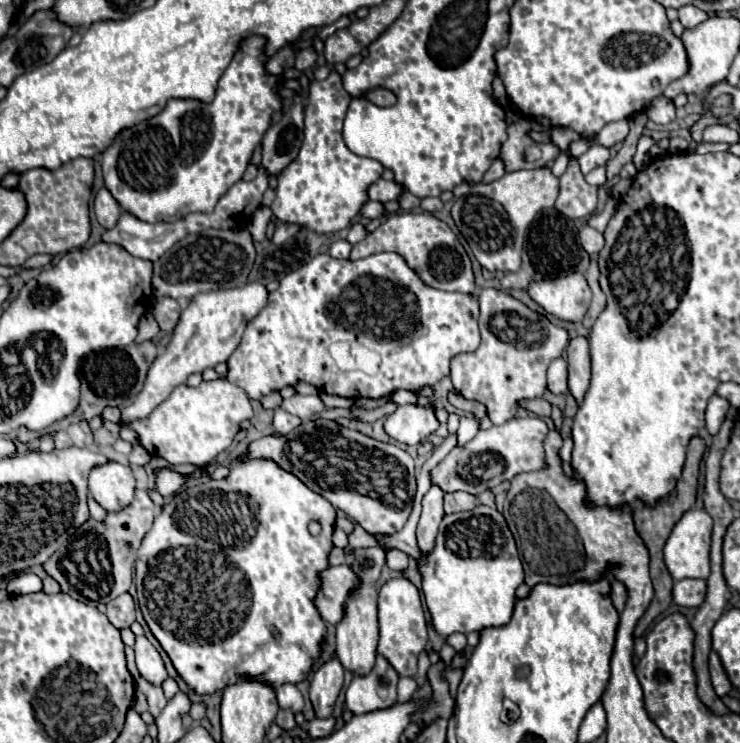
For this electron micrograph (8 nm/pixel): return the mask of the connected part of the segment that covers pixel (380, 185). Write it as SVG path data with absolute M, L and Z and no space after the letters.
M379 178L377 182L373 182L373 184L367 188L367 196L369 196L369 200L375 200L375 202L397 200L401 192L403 192L403 188L401 188L399 184L395 184L393 180L387 182L387 180L383 180L383 178Z

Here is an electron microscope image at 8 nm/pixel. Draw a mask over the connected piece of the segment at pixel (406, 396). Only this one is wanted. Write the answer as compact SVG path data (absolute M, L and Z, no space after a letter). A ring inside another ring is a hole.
M397 390L389 396L389 402L395 402L395 404L417 404L417 398L413 392L407 392L407 390Z

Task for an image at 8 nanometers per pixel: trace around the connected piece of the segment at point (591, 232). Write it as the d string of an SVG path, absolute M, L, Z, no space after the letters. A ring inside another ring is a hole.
M589 224L581 228L579 238L581 238L581 246L583 246L589 254L597 254L597 252L603 248L603 244L605 244L603 234L601 234L601 232L597 232L595 228L591 228Z

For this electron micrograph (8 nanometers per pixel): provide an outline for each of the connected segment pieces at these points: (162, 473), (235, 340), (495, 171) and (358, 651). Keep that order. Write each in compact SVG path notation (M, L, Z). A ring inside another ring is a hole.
M167 468L157 470L157 484L159 484L159 494L161 496L177 494L187 482L189 482L189 478L185 474L177 474L177 472L171 472Z
M247 282L241 288L215 290L195 294L189 306L181 312L177 326L171 332L169 344L161 356L149 368L143 392L139 392L137 400L127 406L123 414L123 422L131 422L137 418L147 418L155 406L159 406L175 386L185 384L189 374L203 372L205 368L215 368L219 362L227 362L227 358L235 352L241 342L243 330L251 318L255 318L267 306L267 288L259 282Z
M495 158L495 160L493 160L493 164L491 164L491 168L485 172L483 182L497 180L497 178L501 178L503 174L505 174L505 164L503 164L503 160L501 160L501 158Z
M373 546L373 548L355 548L353 554L355 554L355 560L351 564L351 570L357 576L357 584L349 592L343 604L343 618L335 628L337 628L337 656L341 664L355 674L355 672L369 672L371 664L375 664L375 654L377 654L375 644L379 640L377 580L385 564L385 552L383 548Z

